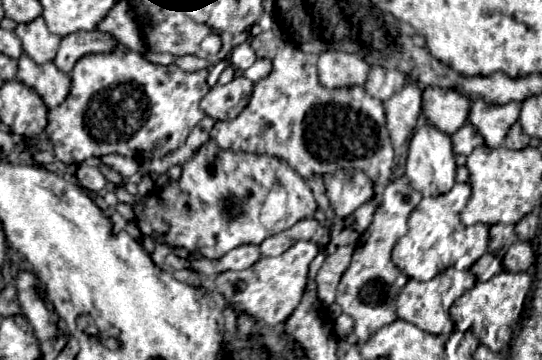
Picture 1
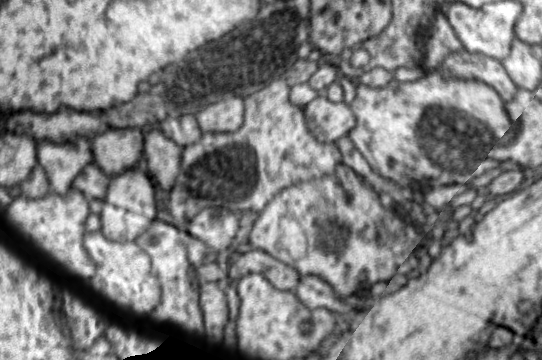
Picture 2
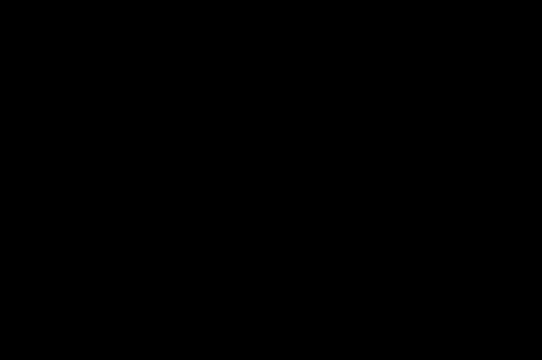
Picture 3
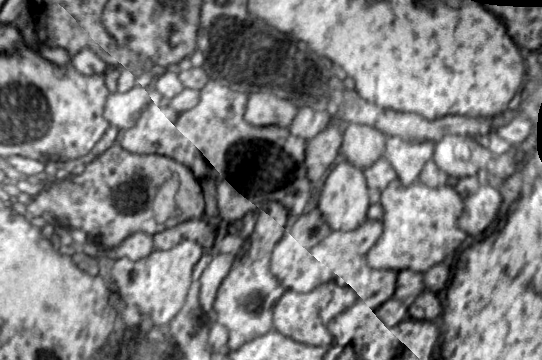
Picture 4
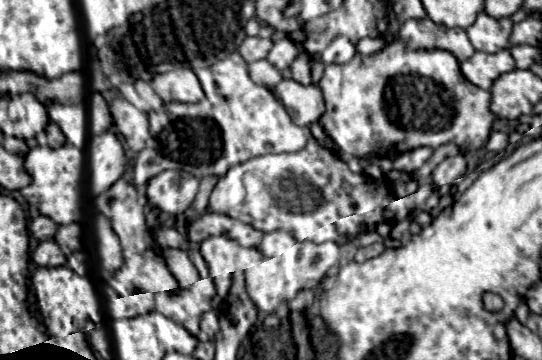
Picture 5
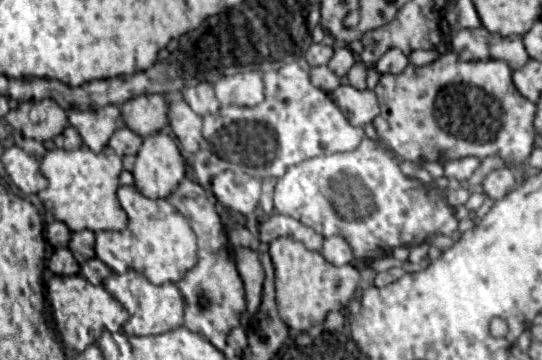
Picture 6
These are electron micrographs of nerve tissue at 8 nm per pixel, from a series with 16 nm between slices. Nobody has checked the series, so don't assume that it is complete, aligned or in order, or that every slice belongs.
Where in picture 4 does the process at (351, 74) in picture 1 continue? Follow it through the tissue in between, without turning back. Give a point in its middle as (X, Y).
(263, 110)

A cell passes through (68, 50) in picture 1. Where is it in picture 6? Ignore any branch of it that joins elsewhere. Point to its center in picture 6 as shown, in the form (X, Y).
(477, 44)

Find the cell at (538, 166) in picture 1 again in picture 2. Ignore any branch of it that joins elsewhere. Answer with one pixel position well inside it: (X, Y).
(46, 239)

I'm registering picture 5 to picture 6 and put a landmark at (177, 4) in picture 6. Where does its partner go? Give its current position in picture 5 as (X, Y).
(103, 0)

